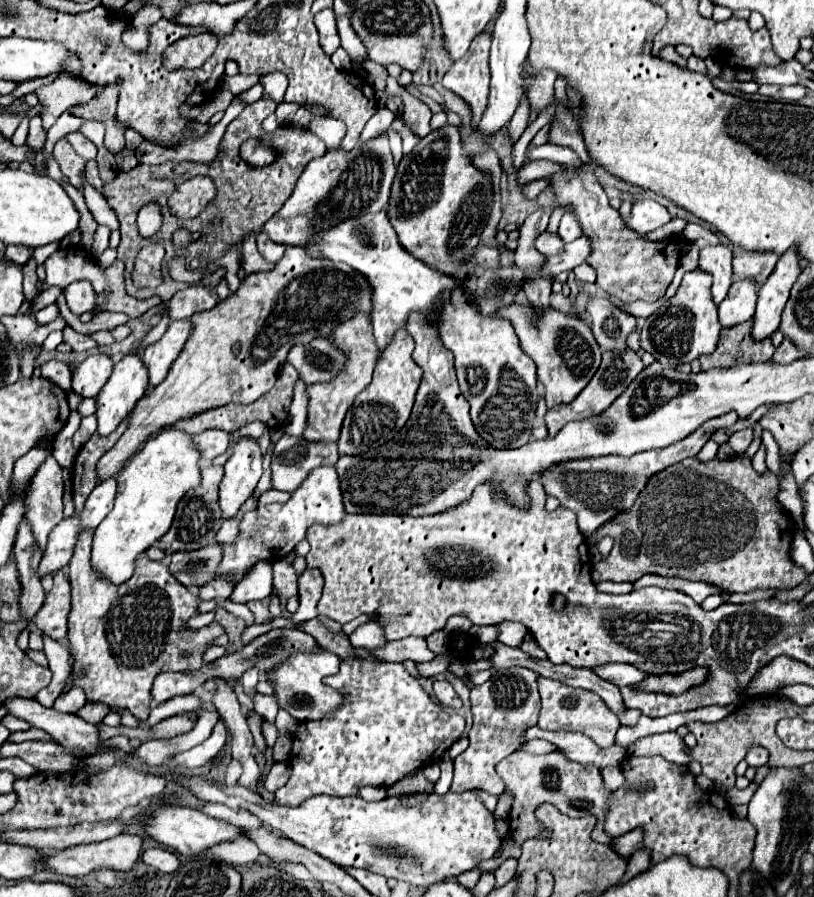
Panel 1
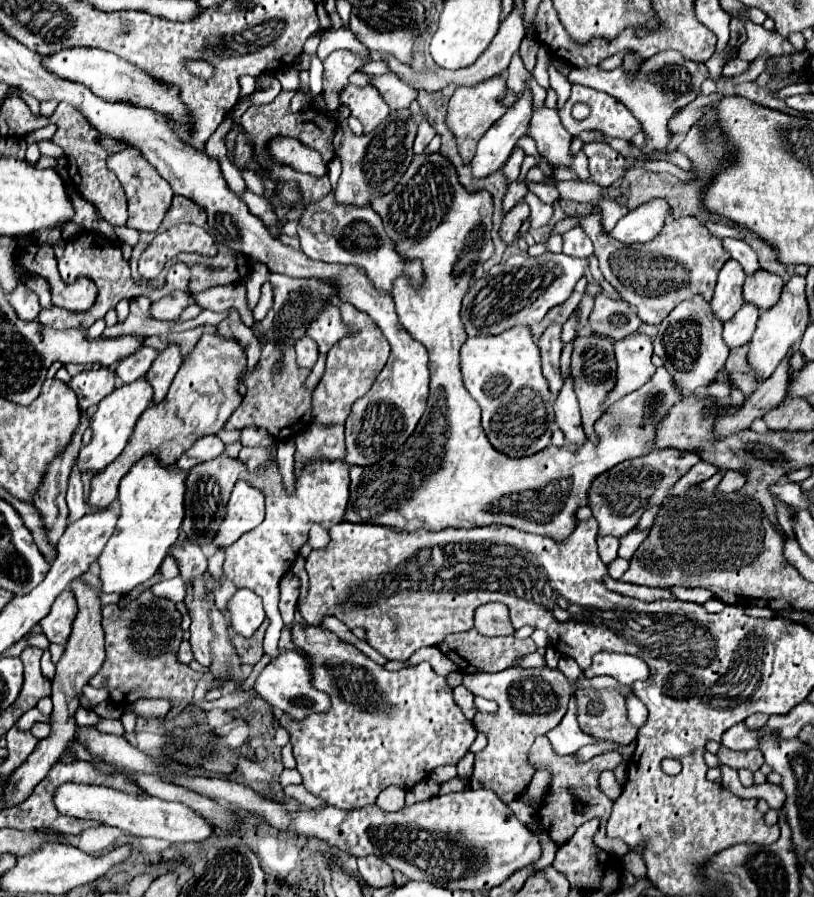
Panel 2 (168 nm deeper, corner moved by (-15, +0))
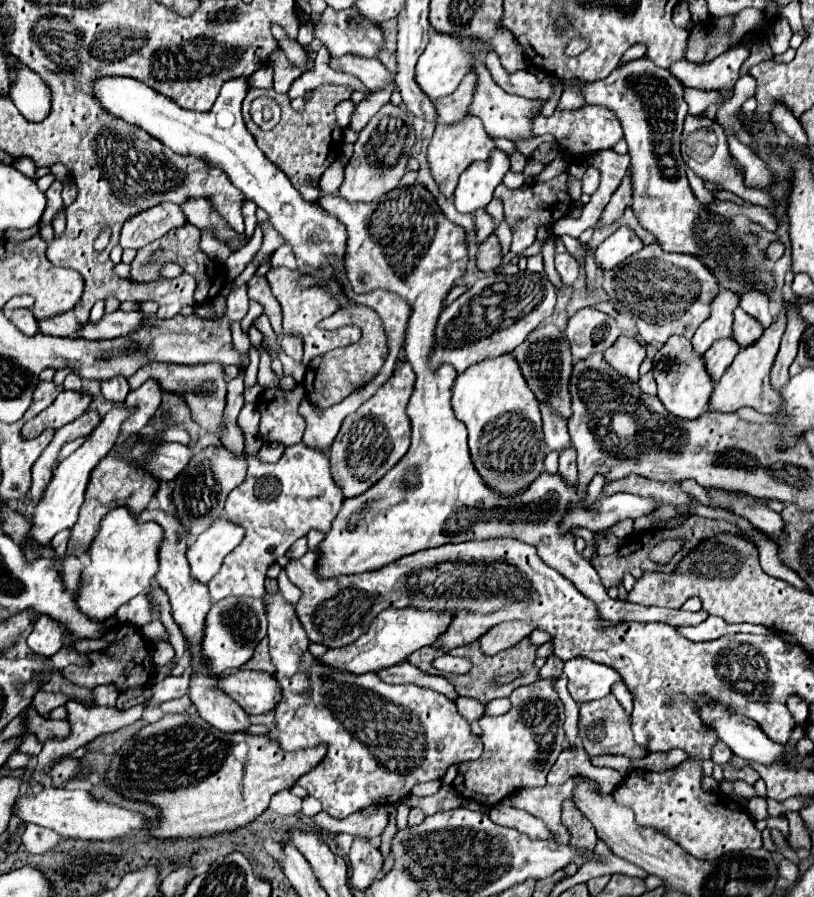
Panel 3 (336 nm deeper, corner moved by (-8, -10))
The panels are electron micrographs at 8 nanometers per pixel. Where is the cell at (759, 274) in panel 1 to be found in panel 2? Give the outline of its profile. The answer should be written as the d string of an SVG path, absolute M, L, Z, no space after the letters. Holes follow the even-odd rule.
M759 268L757 272L747 276L747 280L743 284L743 298L745 298L745 302L751 302L761 310L767 310L779 300L783 284L785 282L779 274Z

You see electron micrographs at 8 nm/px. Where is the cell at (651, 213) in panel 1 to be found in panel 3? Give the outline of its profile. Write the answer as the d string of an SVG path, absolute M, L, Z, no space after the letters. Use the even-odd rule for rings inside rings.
M622 226L620 230L616 230L612 236L608 236L596 250L594 250L594 260L596 266L600 270L612 270L614 266L618 266L624 258L636 254L638 250L642 250L642 242L640 238L628 230L626 226Z

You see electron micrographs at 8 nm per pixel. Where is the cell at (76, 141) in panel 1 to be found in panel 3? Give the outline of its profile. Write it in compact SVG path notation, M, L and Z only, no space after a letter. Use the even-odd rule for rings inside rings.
M164 202L160 206L154 206L152 210L146 210L144 214L138 214L136 218L130 218L120 234L120 246L122 248L144 248L146 244L162 238L174 228L186 226L188 220L180 206Z

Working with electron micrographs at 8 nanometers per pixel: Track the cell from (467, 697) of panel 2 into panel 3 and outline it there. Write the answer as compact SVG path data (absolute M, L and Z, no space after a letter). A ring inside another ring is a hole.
M458 698L456 700L456 706L460 710L460 714L470 722L472 726L472 732L476 736L480 736L480 726L478 726L478 720L484 716L486 712L486 706L480 702L480 700L472 700L472 698Z

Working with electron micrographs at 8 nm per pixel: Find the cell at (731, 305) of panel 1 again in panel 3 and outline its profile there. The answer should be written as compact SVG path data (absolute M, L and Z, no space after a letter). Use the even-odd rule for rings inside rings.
M724 338L724 342L716 342L716 346L712 346L704 354L704 366L706 366L706 372L712 378L712 382L720 380L720 376L732 364L736 354L738 354L738 350L736 350L736 342L732 342L732 338Z

